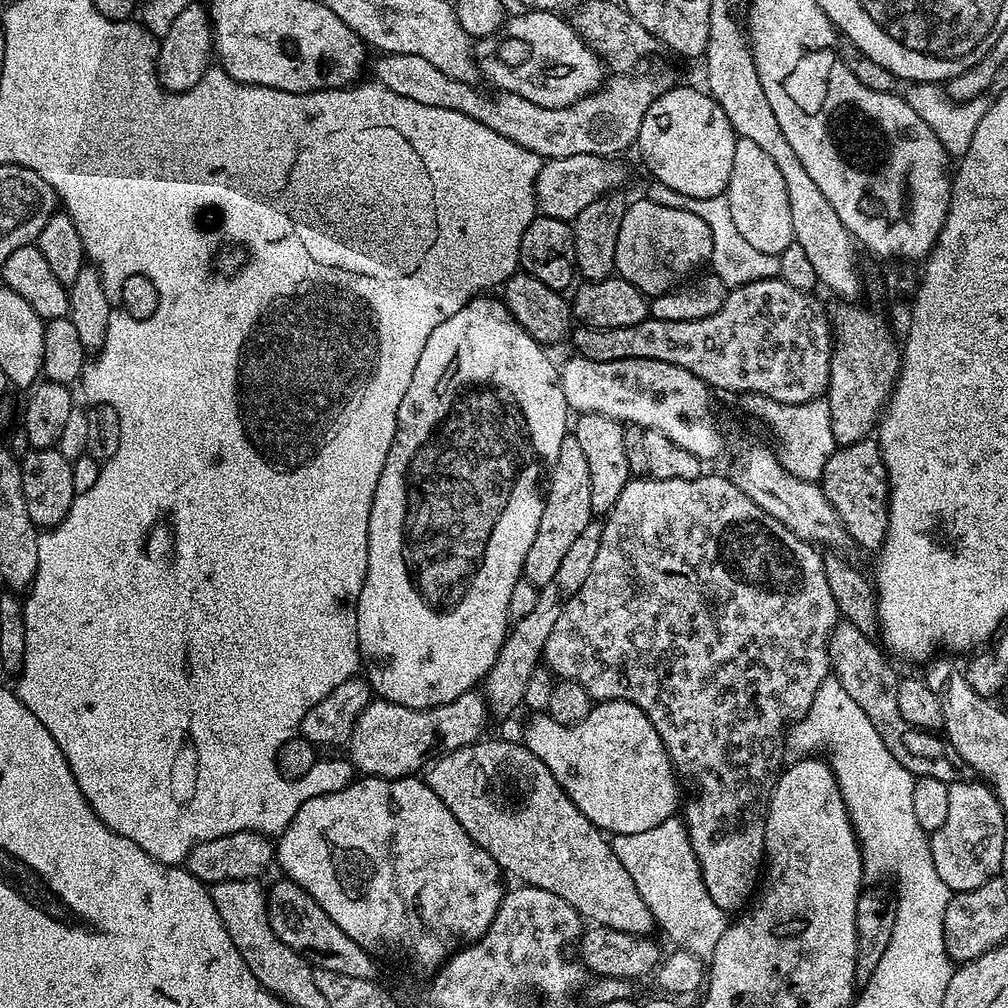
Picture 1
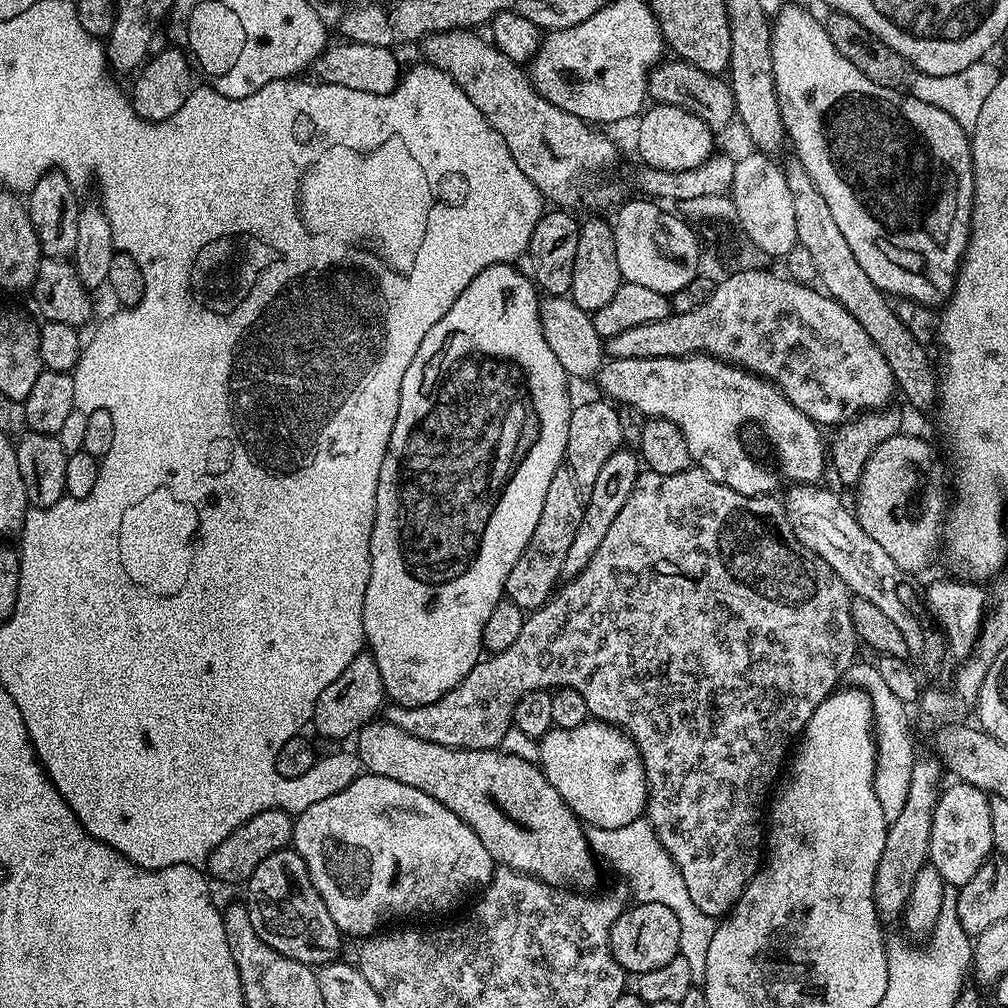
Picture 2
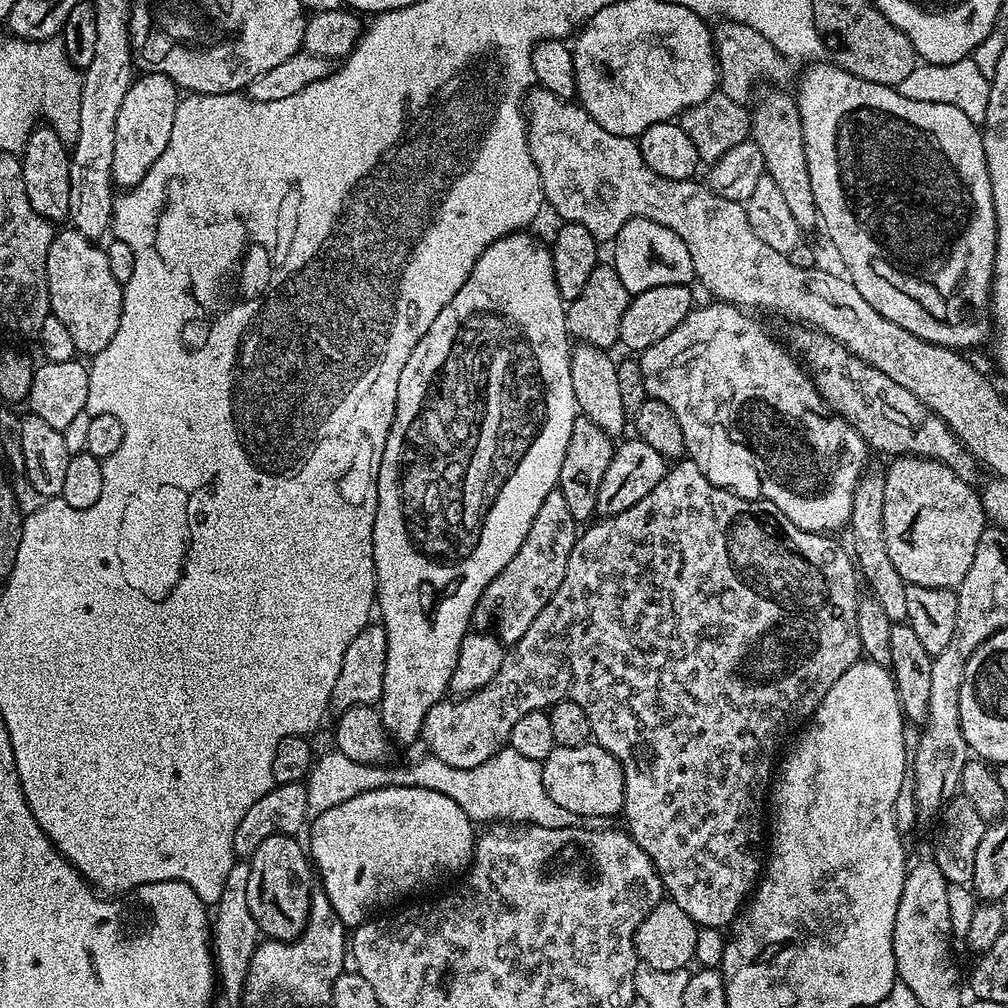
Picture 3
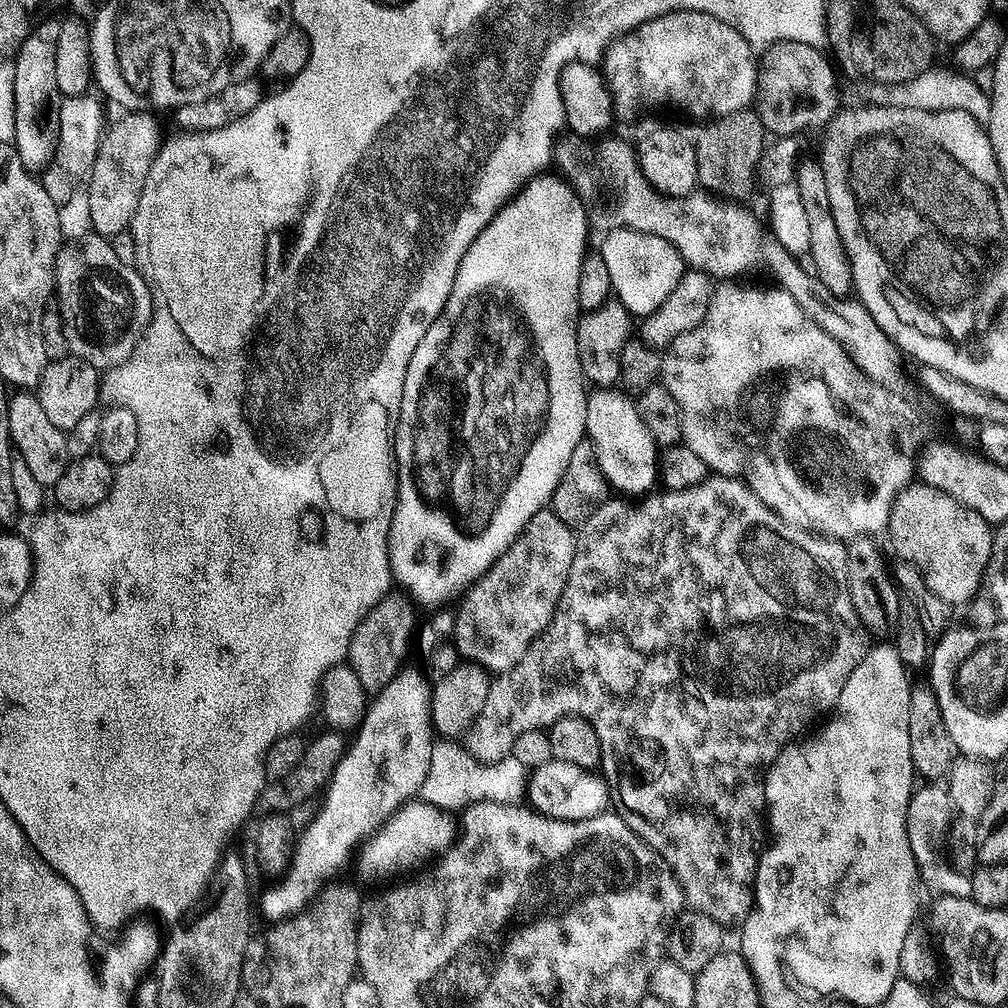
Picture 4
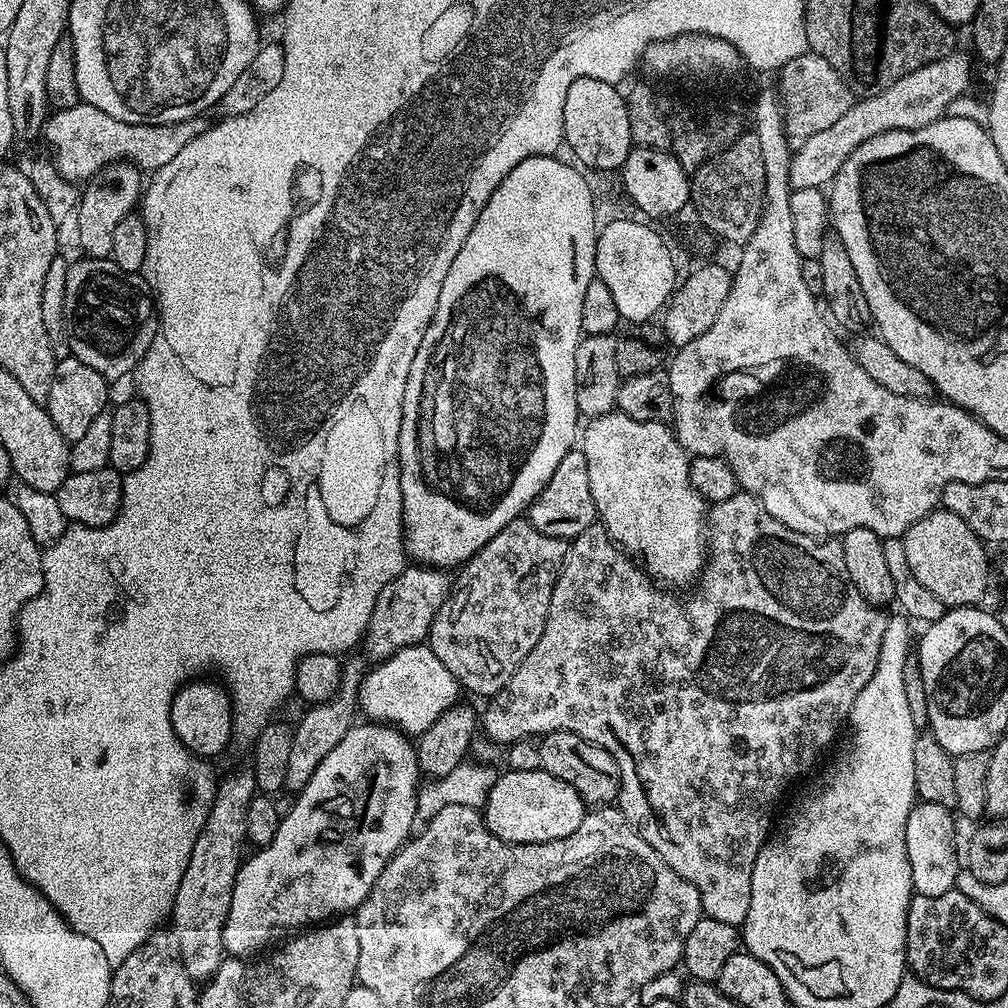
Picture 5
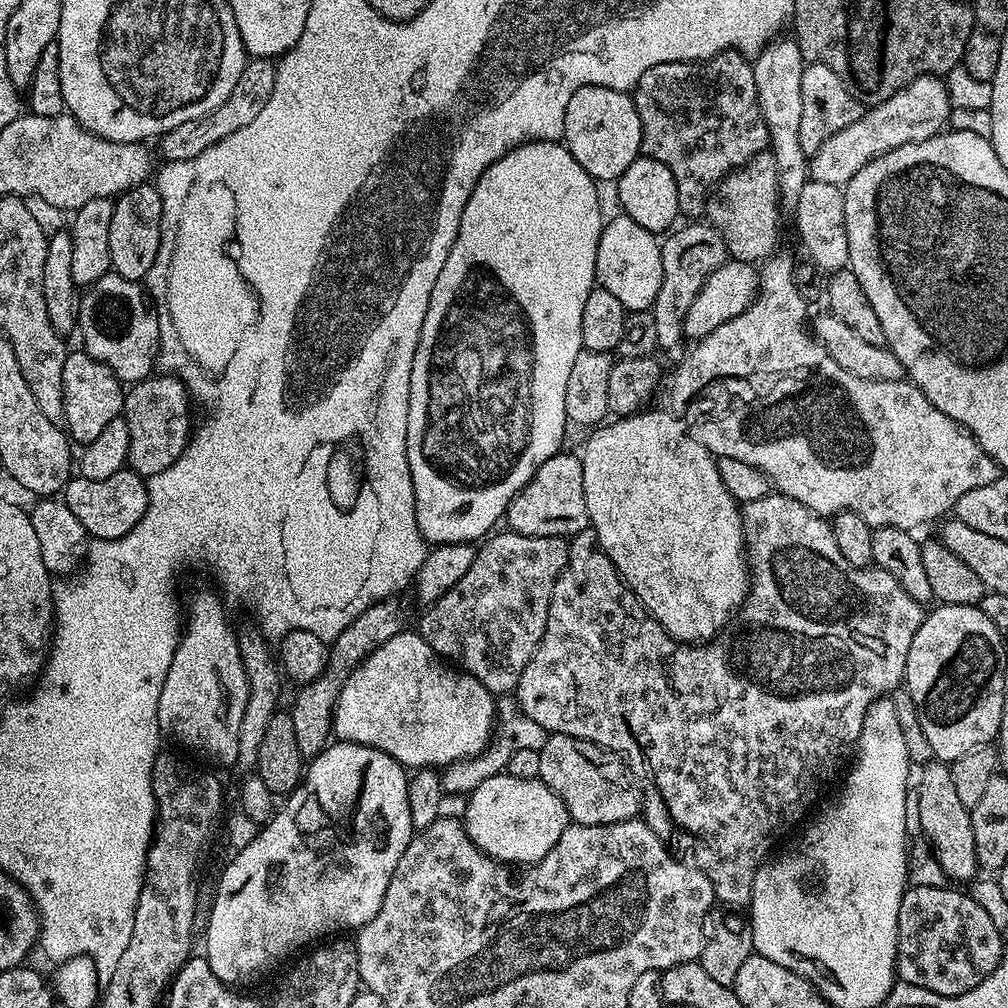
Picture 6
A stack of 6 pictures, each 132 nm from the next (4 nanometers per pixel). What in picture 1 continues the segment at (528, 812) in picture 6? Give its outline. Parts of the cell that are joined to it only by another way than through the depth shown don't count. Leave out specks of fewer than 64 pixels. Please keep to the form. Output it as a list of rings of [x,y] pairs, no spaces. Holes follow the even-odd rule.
[[[601,700],[593,703],[586,718],[577,724],[554,722],[554,718],[547,714],[529,715],[524,725],[522,743],[535,756],[542,758],[542,762],[546,762],[546,770],[554,774],[574,806],[578,806],[578,810],[582,810],[582,814],[586,814],[586,818],[590,818],[590,822],[605,834],[621,836],[654,830],[658,822],[673,819],[681,807],[681,781],[672,766],[672,759],[662,746],[662,738],[658,738],[658,730],[654,730],[650,718],[646,718],[646,714],[638,710],[634,702]]]

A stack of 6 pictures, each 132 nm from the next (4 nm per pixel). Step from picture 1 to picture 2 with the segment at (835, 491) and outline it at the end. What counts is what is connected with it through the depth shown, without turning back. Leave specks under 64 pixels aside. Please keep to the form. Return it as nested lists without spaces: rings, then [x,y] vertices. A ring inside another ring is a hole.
[[[901,434],[894,438],[886,438],[874,454],[870,454],[870,462],[866,462],[866,470],[862,470],[862,478],[854,485],[856,504],[854,511],[856,520],[894,558],[903,572],[917,574],[939,553],[942,548],[942,537],[946,532],[946,513],[950,508],[950,492],[944,489],[944,464],[940,456],[932,452],[932,448],[920,436]]]

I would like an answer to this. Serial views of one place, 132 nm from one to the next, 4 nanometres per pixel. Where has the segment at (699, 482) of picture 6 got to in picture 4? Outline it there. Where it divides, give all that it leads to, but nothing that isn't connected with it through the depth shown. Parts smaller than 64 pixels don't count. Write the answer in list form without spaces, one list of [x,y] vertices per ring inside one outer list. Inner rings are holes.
[[[620,390],[589,391],[584,431],[587,439],[592,441],[592,447],[596,450],[596,461],[609,485],[615,491],[617,488],[620,491],[617,493],[620,494],[643,493],[646,490],[643,488],[649,486],[654,474],[658,445],[650,438],[650,430],[642,426],[642,418],[638,418],[633,397]]]

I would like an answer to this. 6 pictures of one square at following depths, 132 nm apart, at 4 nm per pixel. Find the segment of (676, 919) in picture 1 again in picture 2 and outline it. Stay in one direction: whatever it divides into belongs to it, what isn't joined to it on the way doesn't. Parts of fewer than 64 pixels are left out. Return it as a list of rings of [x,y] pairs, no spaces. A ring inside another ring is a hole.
[[[641,818],[630,822],[630,826],[618,826],[614,829],[589,824],[584,828],[584,833],[593,853],[601,861],[609,860],[624,875],[625,882],[632,887],[639,903],[659,902],[661,906],[670,906],[670,910],[678,914],[679,956],[686,958],[686,963],[690,966],[693,985],[703,985],[706,978],[706,958],[718,920],[710,914],[702,914],[702,910],[694,906],[690,890],[686,890],[686,882],[682,882],[682,874],[678,866],[674,866],[674,858],[666,854],[666,846],[662,846],[662,842],[658,840],[658,834],[652,829],[649,820]]]

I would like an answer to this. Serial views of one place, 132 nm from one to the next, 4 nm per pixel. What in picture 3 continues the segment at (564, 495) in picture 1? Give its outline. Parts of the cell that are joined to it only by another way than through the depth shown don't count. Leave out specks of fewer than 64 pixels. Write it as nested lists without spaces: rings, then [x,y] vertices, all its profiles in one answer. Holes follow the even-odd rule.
[[[559,487],[550,490],[538,514],[534,514],[534,522],[530,522],[526,542],[518,546],[518,554],[502,566],[498,578],[494,578],[482,592],[482,598],[478,598],[472,624],[480,630],[491,630],[505,645],[517,644],[522,634],[534,626],[534,618],[542,614],[542,606],[554,598],[554,590],[562,586],[566,562],[570,562],[570,550],[574,550],[577,535],[578,521],[566,507],[566,498],[562,498]]]

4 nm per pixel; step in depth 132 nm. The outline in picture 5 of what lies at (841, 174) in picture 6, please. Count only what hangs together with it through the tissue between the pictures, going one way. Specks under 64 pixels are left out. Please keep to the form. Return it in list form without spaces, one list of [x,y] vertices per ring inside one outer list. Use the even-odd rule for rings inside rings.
[[[960,51],[947,52],[942,58],[914,70],[914,74],[898,78],[898,82],[882,90],[882,94],[857,99],[850,110],[846,110],[846,114],[834,122],[834,126],[821,130],[818,134],[810,134],[810,138],[806,138],[806,142],[802,142],[802,146],[792,153],[788,179],[792,187],[827,189],[838,170],[842,170],[842,162],[846,162],[846,158],[850,158],[850,154],[854,154],[862,142],[890,130],[918,130],[939,120],[947,113],[954,98],[969,91],[968,83],[972,80],[974,60],[967,51]]]

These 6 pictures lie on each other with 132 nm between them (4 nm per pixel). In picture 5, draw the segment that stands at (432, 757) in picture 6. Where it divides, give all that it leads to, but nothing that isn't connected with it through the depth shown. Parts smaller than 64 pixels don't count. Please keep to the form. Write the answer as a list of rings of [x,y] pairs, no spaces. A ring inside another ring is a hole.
[[[427,643],[398,650],[398,654],[379,661],[373,668],[360,683],[359,711],[365,712],[369,721],[393,725],[412,738],[430,730],[441,714],[457,703],[456,695],[462,692],[456,676],[438,662]]]

